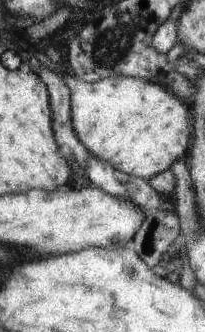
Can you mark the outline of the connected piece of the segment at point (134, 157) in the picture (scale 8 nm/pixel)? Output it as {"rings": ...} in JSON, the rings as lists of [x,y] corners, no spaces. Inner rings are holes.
{"rings":[[[67,77],[73,89],[73,125],[93,155],[113,163],[119,171],[149,180],[169,170],[189,150],[189,108],[168,87],[137,77],[110,77],[87,82]]]}

